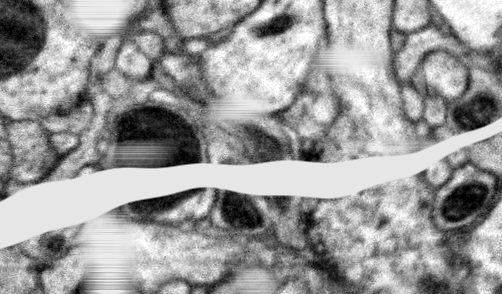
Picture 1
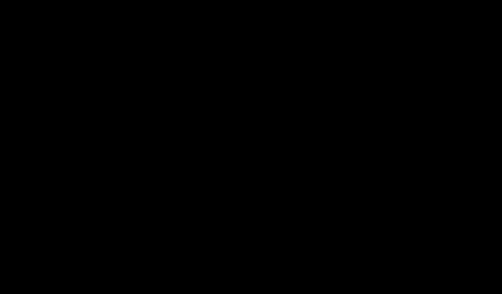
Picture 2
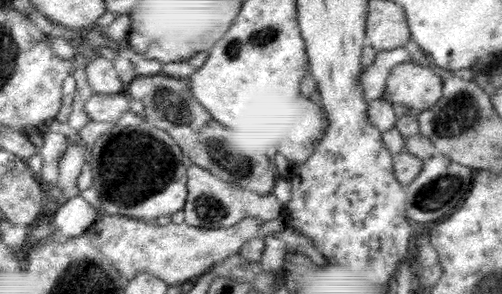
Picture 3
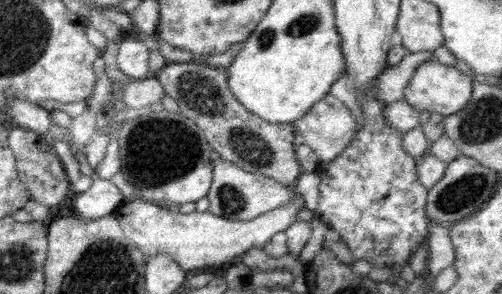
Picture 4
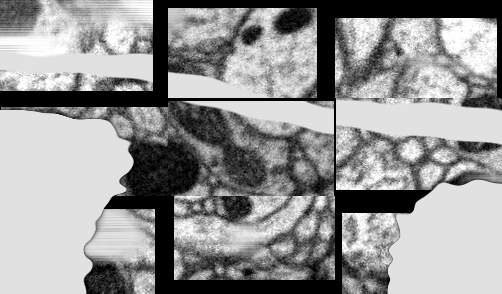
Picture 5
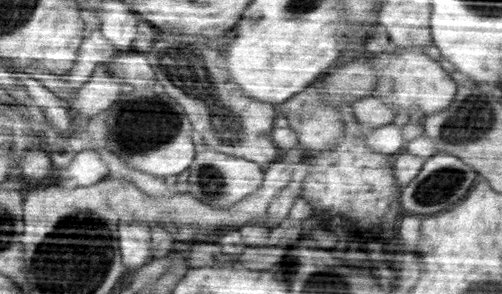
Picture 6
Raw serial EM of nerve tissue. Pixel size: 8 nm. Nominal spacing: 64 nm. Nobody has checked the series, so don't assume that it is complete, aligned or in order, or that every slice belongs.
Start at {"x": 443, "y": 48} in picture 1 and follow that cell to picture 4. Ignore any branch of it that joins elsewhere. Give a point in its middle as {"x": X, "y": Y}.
{"x": 392, "y": 86}

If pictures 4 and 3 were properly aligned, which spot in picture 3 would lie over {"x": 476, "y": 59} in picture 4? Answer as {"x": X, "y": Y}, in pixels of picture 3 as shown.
{"x": 446, "y": 57}

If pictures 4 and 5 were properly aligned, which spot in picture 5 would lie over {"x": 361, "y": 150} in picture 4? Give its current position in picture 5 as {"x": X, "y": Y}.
{"x": 361, "y": 154}

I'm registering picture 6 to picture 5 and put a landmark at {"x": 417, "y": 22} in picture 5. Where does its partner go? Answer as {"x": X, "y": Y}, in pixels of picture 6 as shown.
{"x": 409, "y": 9}

